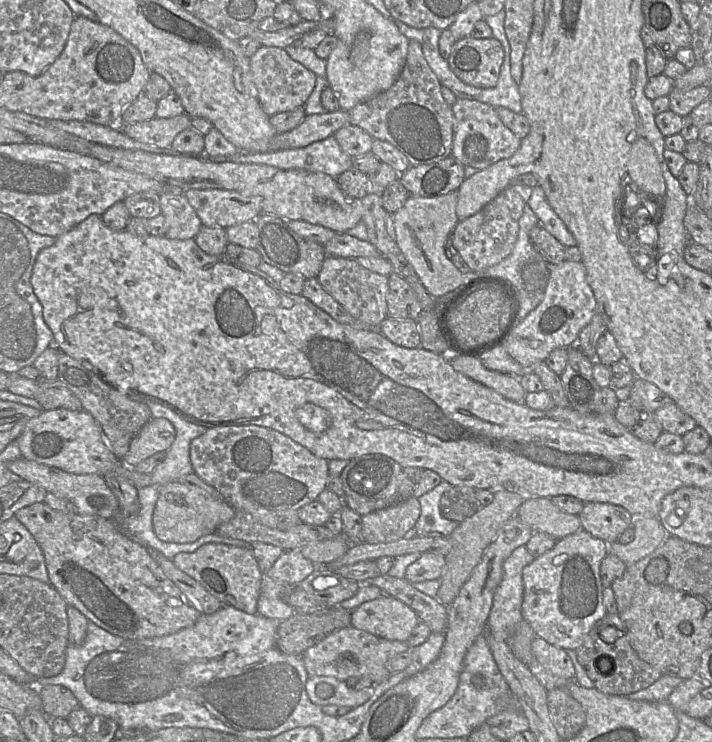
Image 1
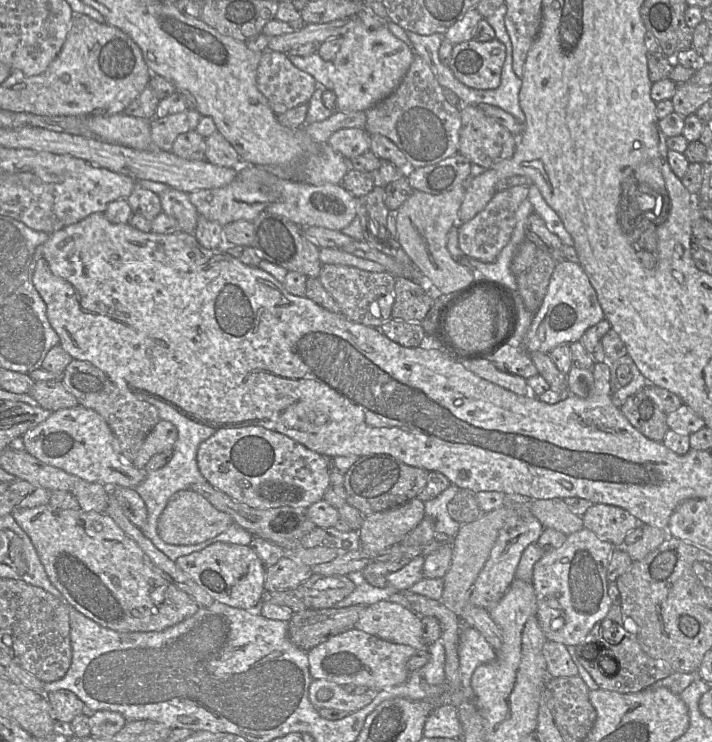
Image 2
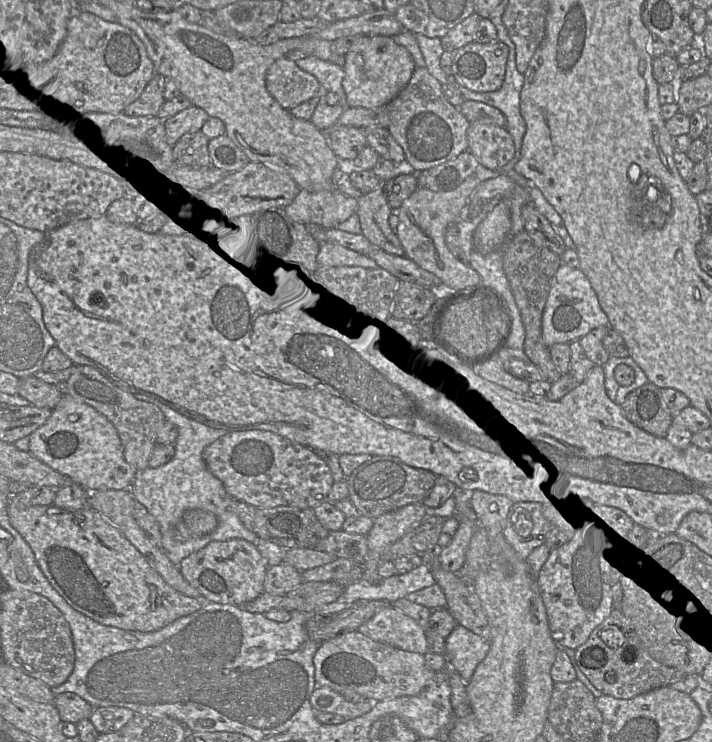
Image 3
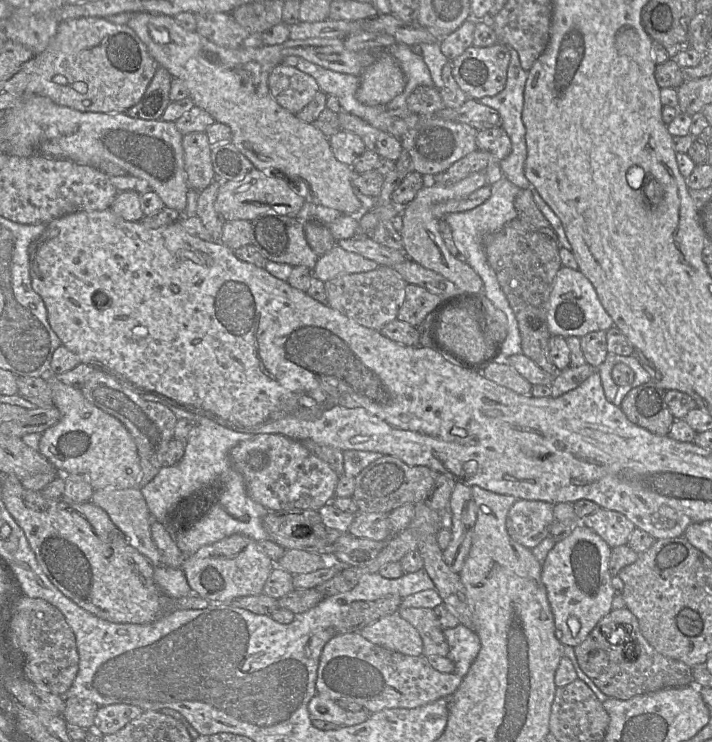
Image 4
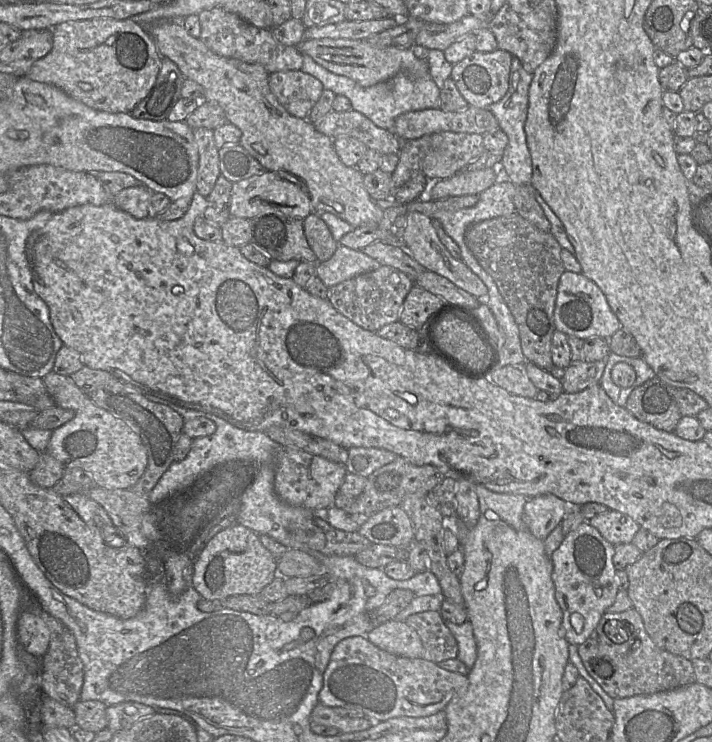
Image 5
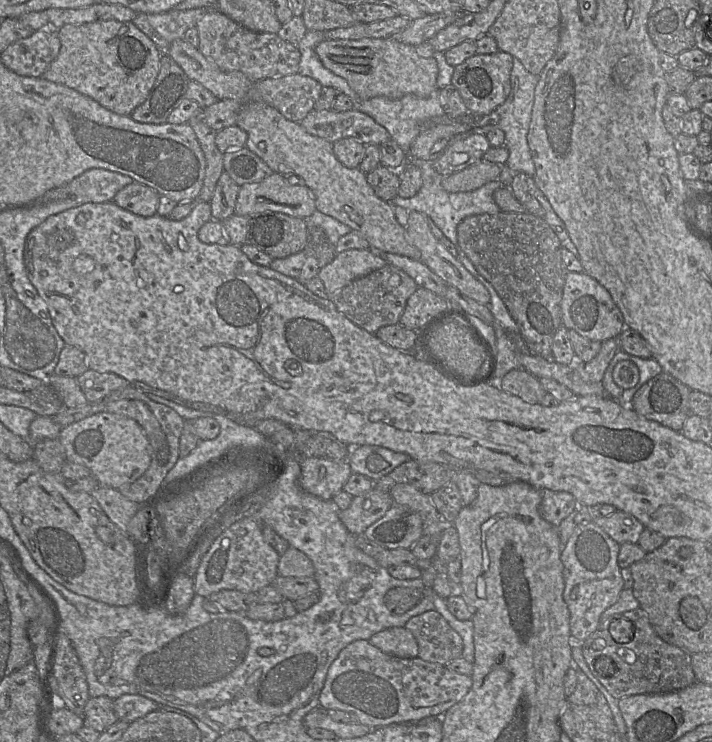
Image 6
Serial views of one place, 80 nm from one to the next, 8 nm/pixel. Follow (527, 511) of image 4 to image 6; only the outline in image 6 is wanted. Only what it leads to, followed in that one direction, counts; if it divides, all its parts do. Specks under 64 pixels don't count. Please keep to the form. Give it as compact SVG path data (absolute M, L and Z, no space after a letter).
M539 490L542 496L542 501L539 506L540 515L556 527L577 507L577 500L567 491Z

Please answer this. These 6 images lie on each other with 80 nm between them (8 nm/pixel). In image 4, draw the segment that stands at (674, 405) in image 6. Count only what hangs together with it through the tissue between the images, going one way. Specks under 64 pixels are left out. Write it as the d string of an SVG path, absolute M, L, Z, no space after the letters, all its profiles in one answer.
M650 380L632 388L620 408L632 423L656 435L667 435L675 418L665 395L666 390Z

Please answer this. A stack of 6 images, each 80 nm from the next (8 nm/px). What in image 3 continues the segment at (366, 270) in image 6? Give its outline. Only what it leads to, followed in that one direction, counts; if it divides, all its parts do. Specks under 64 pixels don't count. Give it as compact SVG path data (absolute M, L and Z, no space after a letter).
M324 242L318 253L318 277L320 272L330 271L339 267L359 267L375 269L377 264L366 255L349 250L339 244Z

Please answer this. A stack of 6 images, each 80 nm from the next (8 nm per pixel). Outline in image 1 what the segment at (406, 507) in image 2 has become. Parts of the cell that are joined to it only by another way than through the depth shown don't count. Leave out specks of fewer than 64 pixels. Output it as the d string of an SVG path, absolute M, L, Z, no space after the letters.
M412 495L404 501L362 516L364 543L388 543L405 538L420 513L419 500Z

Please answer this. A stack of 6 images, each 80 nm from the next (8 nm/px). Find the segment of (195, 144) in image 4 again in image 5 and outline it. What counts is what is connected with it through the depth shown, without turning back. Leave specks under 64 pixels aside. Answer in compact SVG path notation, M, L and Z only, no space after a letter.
M195 128L193 136L199 153L196 191L207 198L220 176L218 149L214 144L213 130Z

